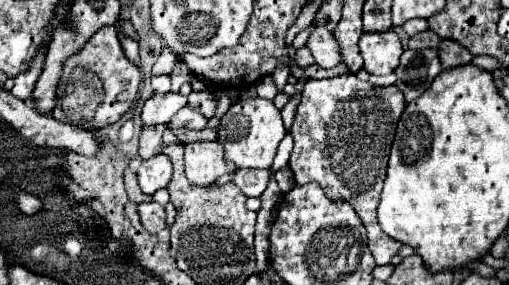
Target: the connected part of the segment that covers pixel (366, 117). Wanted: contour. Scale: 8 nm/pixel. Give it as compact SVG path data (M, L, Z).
M345 73L321 80L307 80L303 88L303 98L297 106L295 120L291 126L291 136L295 140L295 146L289 158L289 168L293 170L295 182L297 184L317 182L323 188L325 196L329 196L331 200L349 202L353 210L359 214L359 218L363 220L363 226L367 230L367 246L379 266L389 264L391 258L403 246L401 242L389 238L377 222L377 204L385 180L387 158L403 108L405 108L405 98L397 86L373 86L368 81L359 80L354 74Z

